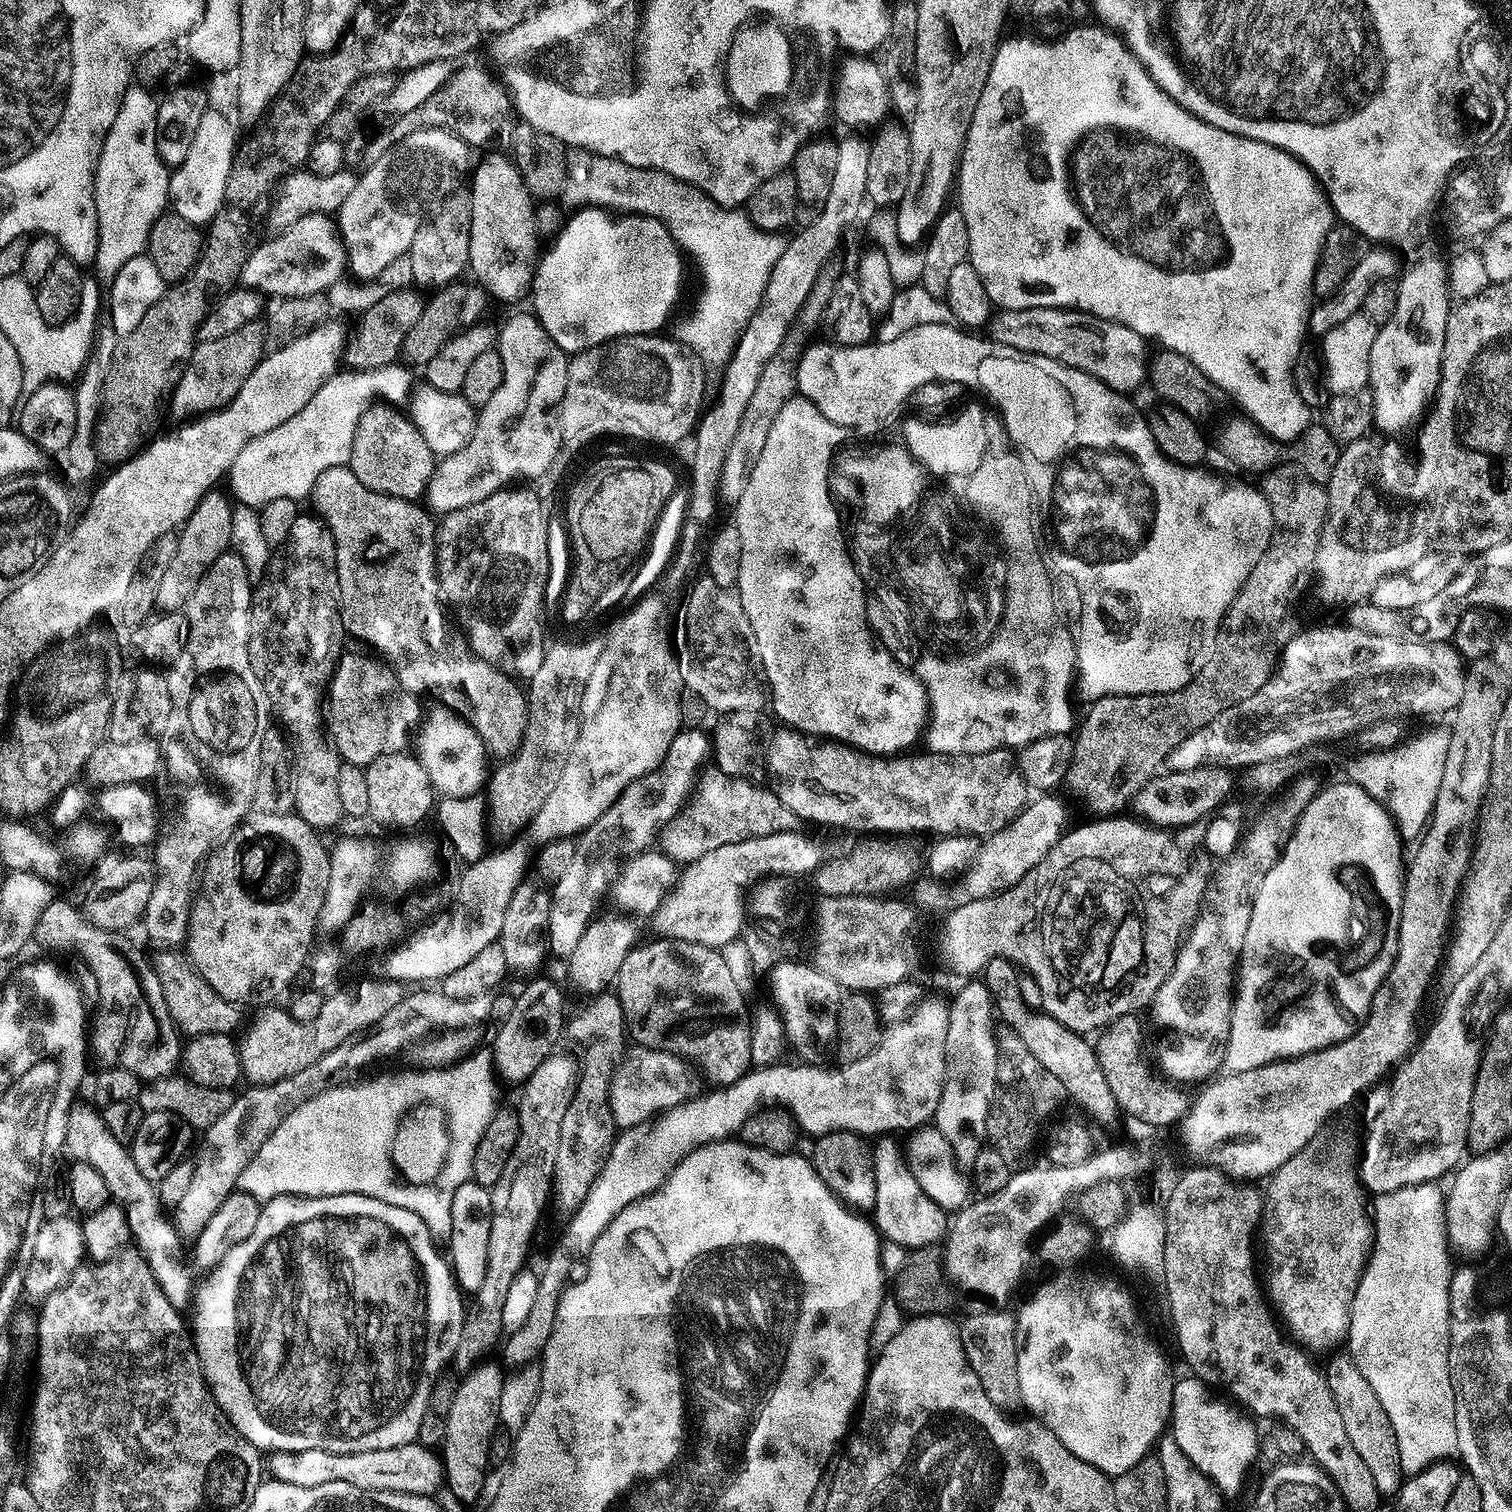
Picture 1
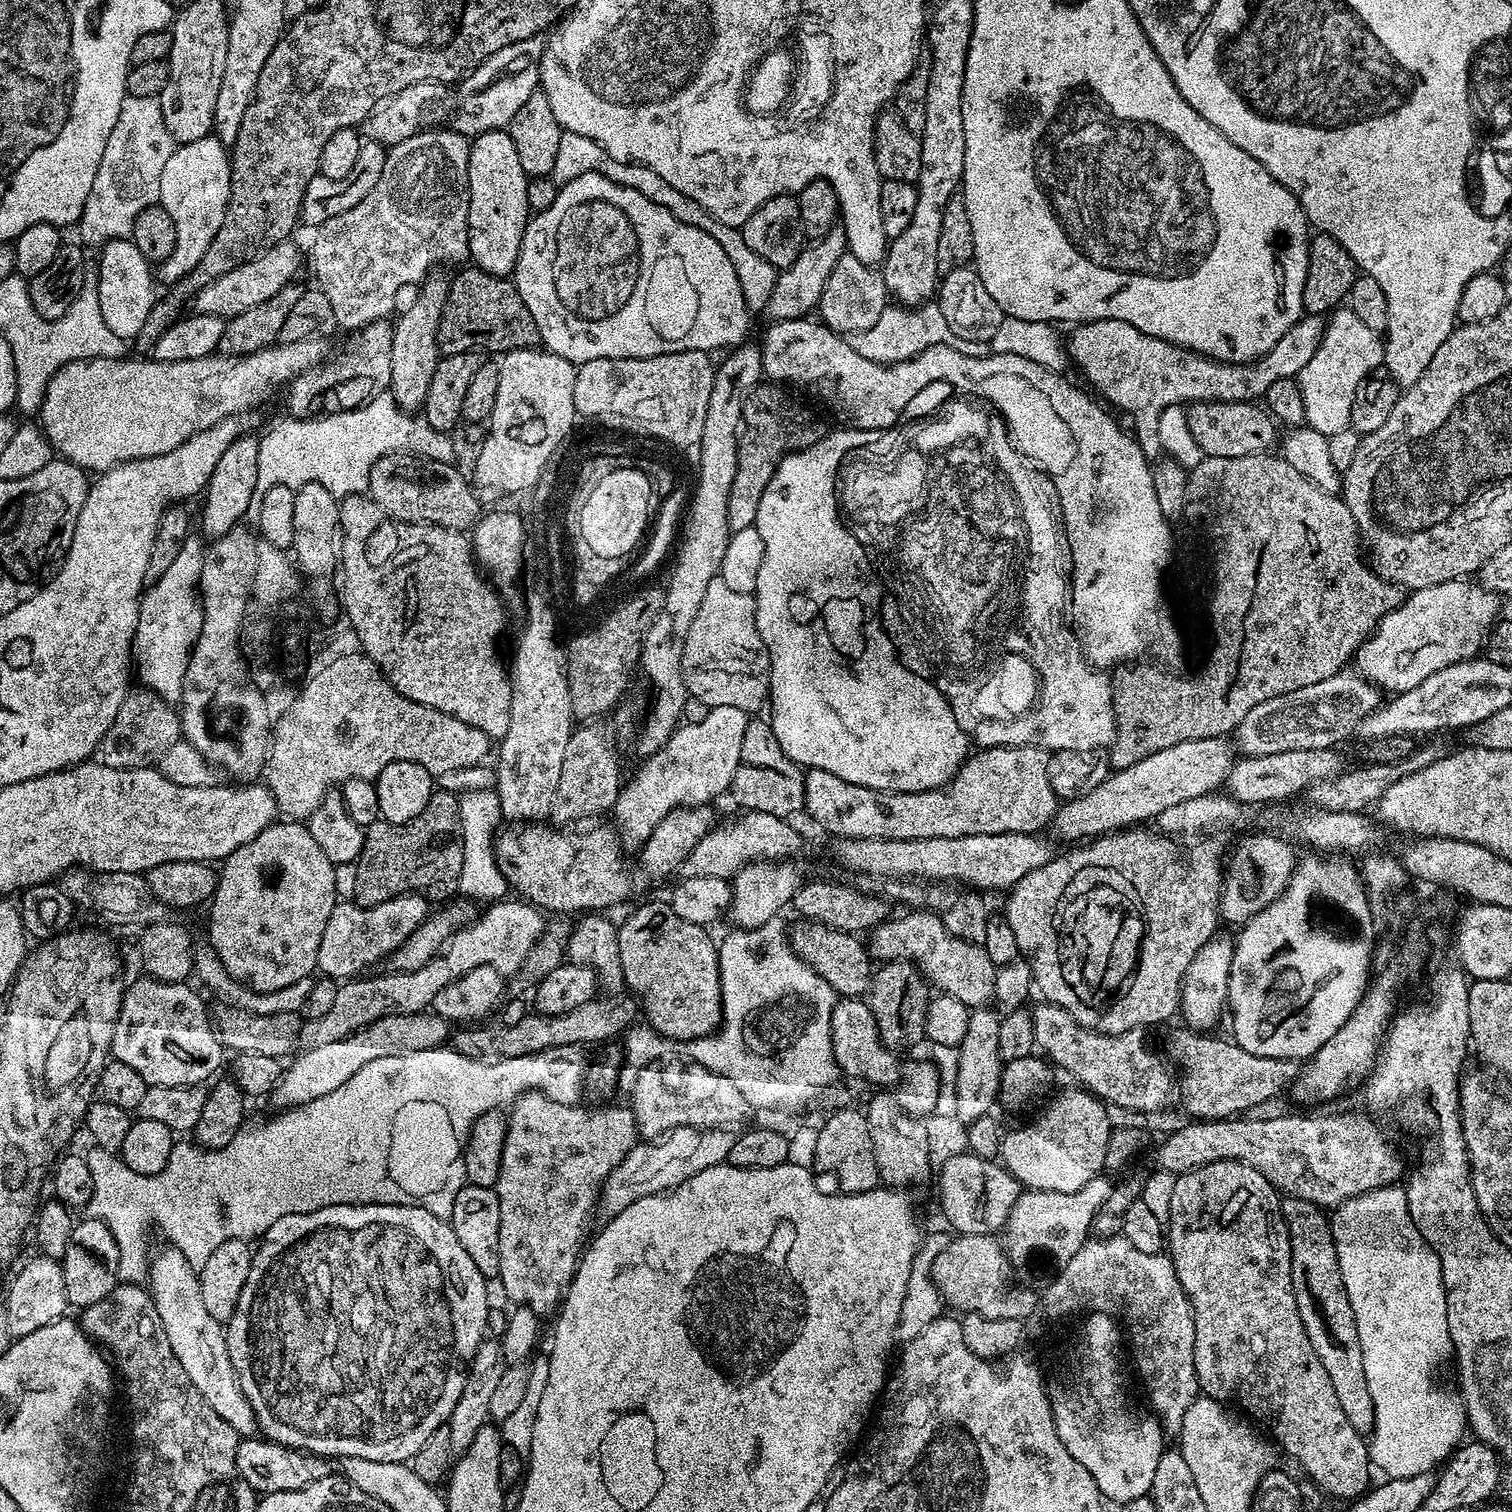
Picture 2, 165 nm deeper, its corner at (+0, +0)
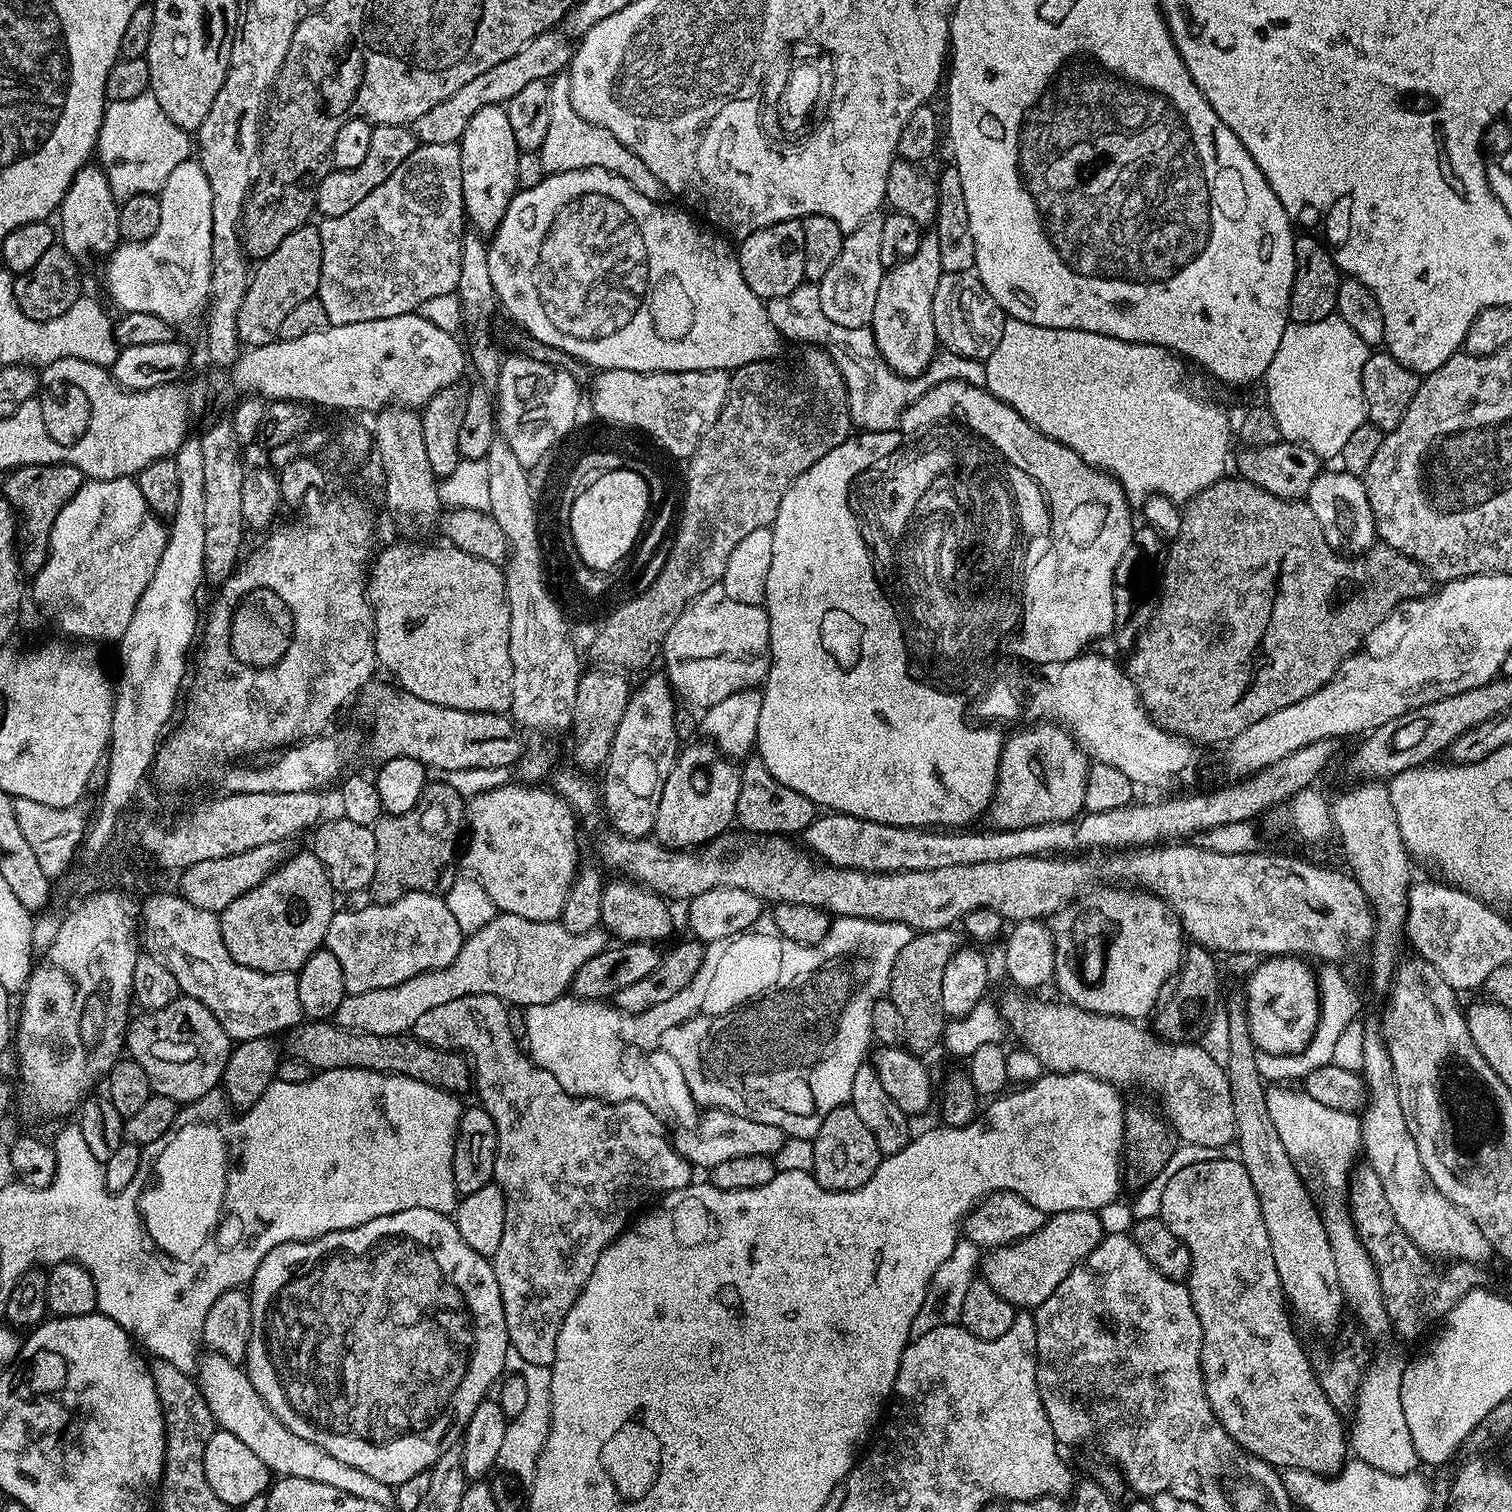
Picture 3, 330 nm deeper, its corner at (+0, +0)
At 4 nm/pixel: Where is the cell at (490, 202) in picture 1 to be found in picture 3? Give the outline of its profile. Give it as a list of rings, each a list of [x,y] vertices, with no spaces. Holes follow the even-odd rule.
[[[495,104],[482,106],[464,131],[464,137],[459,140],[460,157],[462,158],[462,198],[464,199],[464,215],[467,223],[481,234],[491,234],[502,222],[513,196],[518,191],[518,158],[521,150],[514,142],[514,130],[510,126],[507,107]]]

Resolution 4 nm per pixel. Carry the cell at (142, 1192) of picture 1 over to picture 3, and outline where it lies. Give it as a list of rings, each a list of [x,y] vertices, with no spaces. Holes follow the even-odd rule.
[[[209,1351],[208,1356],[201,1355],[198,1360],[198,1387],[204,1401],[210,1406],[213,1421],[223,1431],[234,1434],[241,1442],[246,1442],[262,1462],[266,1462],[268,1471],[277,1477],[293,1476],[306,1478],[310,1482],[322,1482],[326,1486],[334,1486],[354,1498],[366,1498],[370,1502],[388,1506],[394,1500],[393,1485],[378,1482],[378,1478],[370,1478],[370,1474],[362,1474],[354,1466],[346,1466],[346,1462],[338,1462],[334,1454],[326,1454],[322,1446],[314,1446],[314,1442],[306,1442],[306,1438],[298,1438],[280,1421],[266,1406],[266,1402],[254,1390],[247,1371],[239,1363]]]

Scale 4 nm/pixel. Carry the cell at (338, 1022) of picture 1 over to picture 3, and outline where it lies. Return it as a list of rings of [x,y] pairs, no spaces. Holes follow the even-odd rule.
[[[500,912],[493,920],[486,922],[482,930],[471,933],[465,939],[454,962],[444,969],[419,973],[416,977],[408,978],[400,985],[390,986],[388,989],[345,994],[342,998],[342,1006],[338,1006],[336,1011],[334,1023],[340,1028],[355,1032],[403,1037],[411,1033],[414,1022],[418,1022],[418,1018],[421,1014],[426,1014],[426,1010],[434,1010],[434,1006],[443,1006],[446,1002],[454,1002],[454,998],[462,998],[470,994],[490,994],[497,996],[509,1006],[519,1006],[523,1009],[549,1004],[560,999],[571,989],[574,974],[578,974],[578,970],[582,970],[582,966],[590,962],[590,958],[604,951],[609,940],[609,933],[604,930],[570,934],[570,930],[566,930],[564,924],[554,920],[534,922],[530,918],[518,918],[518,914]]]

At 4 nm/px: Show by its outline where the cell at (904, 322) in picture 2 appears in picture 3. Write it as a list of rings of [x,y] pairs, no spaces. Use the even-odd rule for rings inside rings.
[[[819,283],[800,284],[790,290],[786,298],[767,301],[766,307],[770,314],[770,322],[774,322],[774,328],[785,341],[801,340],[801,345],[828,350],[848,387],[848,413],[853,425],[865,432],[893,431],[901,422],[904,411],[918,398],[926,395],[934,385],[942,382],[961,380],[970,386],[984,388],[984,361],[959,356],[947,350],[937,351],[923,376],[905,378],[896,375],[881,358],[871,327],[838,326],[838,322],[830,322],[830,318],[826,318],[826,313],[822,310]]]

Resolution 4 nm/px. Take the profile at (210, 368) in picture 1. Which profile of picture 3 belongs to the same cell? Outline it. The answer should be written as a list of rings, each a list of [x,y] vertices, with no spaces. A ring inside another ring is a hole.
[[[309,222],[294,230],[294,234],[286,234],[286,238],[282,238],[282,243],[278,245],[278,250],[255,265],[248,282],[246,298],[242,298],[242,306],[238,306],[236,315],[241,345],[257,348],[274,343],[286,314],[290,314],[294,306],[316,296],[320,285],[321,254],[319,227]]]

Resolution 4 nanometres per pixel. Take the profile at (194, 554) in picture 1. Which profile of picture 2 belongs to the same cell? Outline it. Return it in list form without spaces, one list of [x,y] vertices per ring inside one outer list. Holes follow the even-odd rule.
[[[241,434],[237,440],[230,442],[230,446],[226,446],[222,458],[218,458],[218,466],[214,466],[214,474],[210,474],[203,490],[204,505],[200,508],[200,528],[208,538],[224,536],[247,517],[248,503],[257,495],[259,445],[255,435]]]

